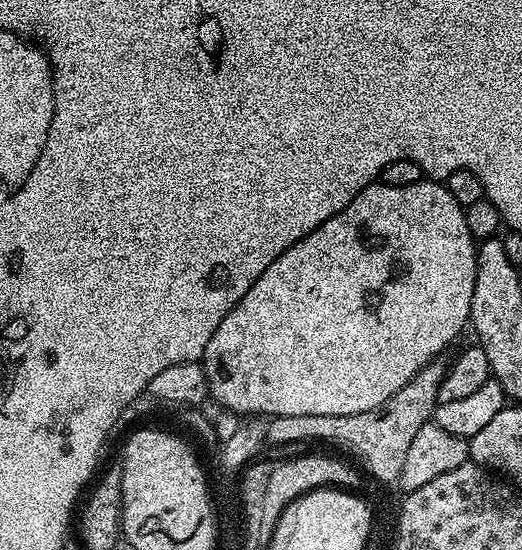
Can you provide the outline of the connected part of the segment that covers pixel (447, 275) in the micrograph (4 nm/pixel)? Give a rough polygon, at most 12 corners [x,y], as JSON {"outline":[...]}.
{"outline":[[445,184],[363,188],[223,316],[238,416],[379,408],[466,329]]}

